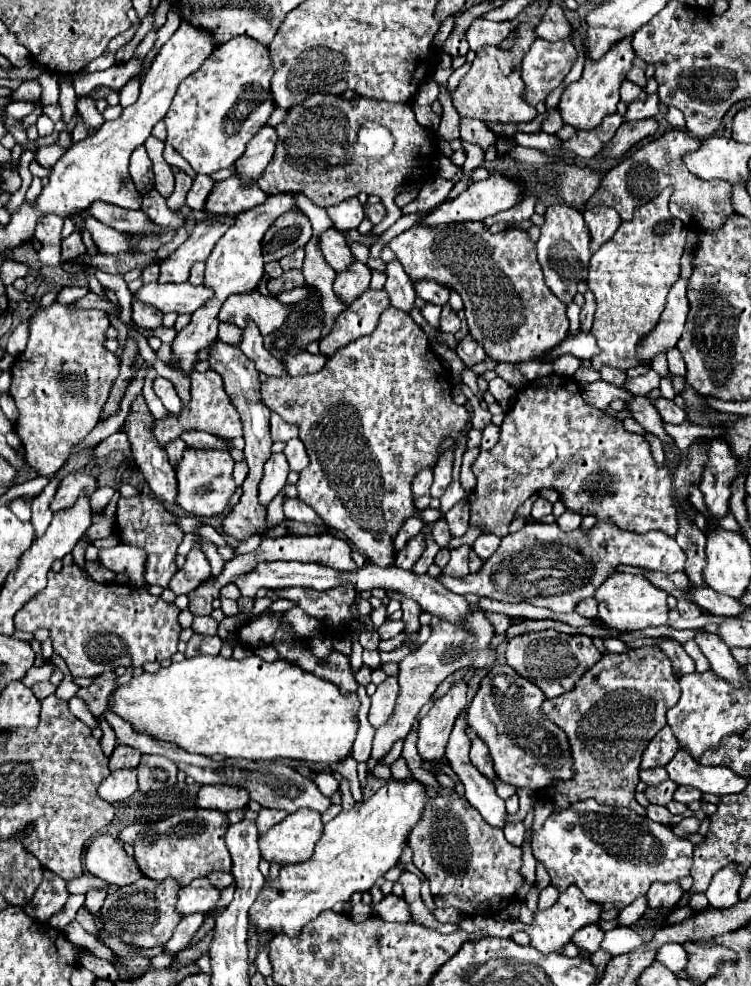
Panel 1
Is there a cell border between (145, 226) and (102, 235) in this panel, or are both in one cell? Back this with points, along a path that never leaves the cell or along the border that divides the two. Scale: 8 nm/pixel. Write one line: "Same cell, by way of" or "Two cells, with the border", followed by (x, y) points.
Two cells, with the border (89, 210), (89, 213), (97, 221), (129, 237)

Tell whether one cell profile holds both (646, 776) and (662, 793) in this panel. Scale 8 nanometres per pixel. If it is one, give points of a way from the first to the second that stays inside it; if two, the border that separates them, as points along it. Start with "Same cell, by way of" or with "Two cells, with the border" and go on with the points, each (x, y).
Two cells, with the border (648, 786), (659, 785), (659, 783), (663, 783), (663, 781), (666, 781), (668, 778)

